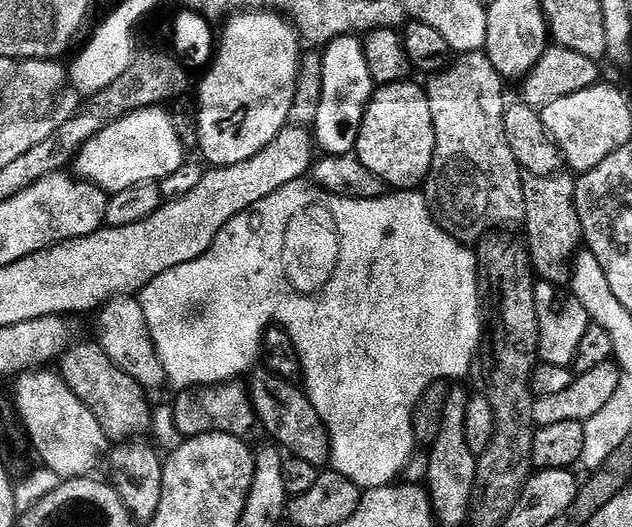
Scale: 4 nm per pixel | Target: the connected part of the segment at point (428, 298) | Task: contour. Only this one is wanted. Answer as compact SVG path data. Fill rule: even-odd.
M296 182L285 186L277 190L277 194L269 194L269 198L257 202L257 206L237 214L237 218L230 220L221 230L221 234L217 234L213 246L206 254L193 262L185 262L185 266L173 266L173 270L165 270L165 274L153 278L153 282L149 282L149 286L145 286L142 292L138 293L137 299L143 308L153 346L167 375L166 383L172 384L175 390L207 388L211 384L238 381L242 372L250 373L256 367L263 350L263 335L267 333L267 329L272 325L286 328L303 363L301 380L305 385L307 397L313 402L317 414L321 414L321 422L325 422L331 439L330 467L352 480L360 490L385 488L404 475L411 457L416 455L413 414L427 387L439 380L459 382L462 381L459 380L462 376L472 375L475 357L479 355L485 335L481 264L468 245L460 244L448 232L441 230L438 222L431 217L431 208L427 205L427 197L422 191L395 190L390 193L392 196L384 194L372 200L354 200L330 196L322 189L314 186L306 188L305 185L306 183Z

